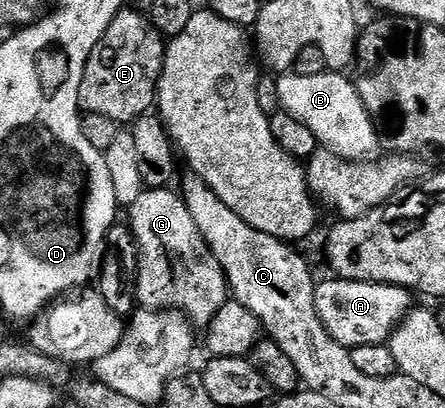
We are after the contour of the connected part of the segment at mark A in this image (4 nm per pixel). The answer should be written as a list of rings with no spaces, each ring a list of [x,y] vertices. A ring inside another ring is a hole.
[[[321,280],[316,287],[318,319],[322,319],[328,334],[349,351],[366,343],[385,344],[414,308],[413,294],[397,285],[331,280]]]

